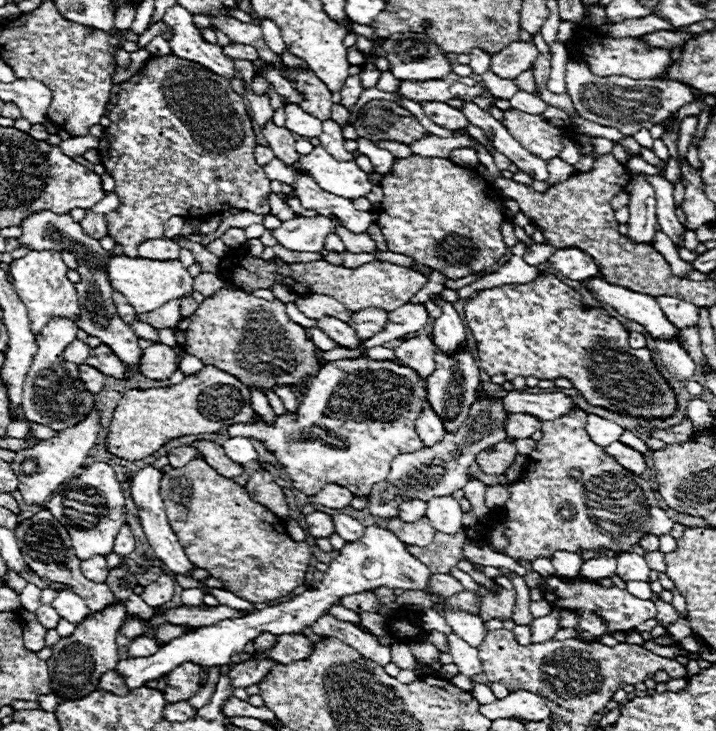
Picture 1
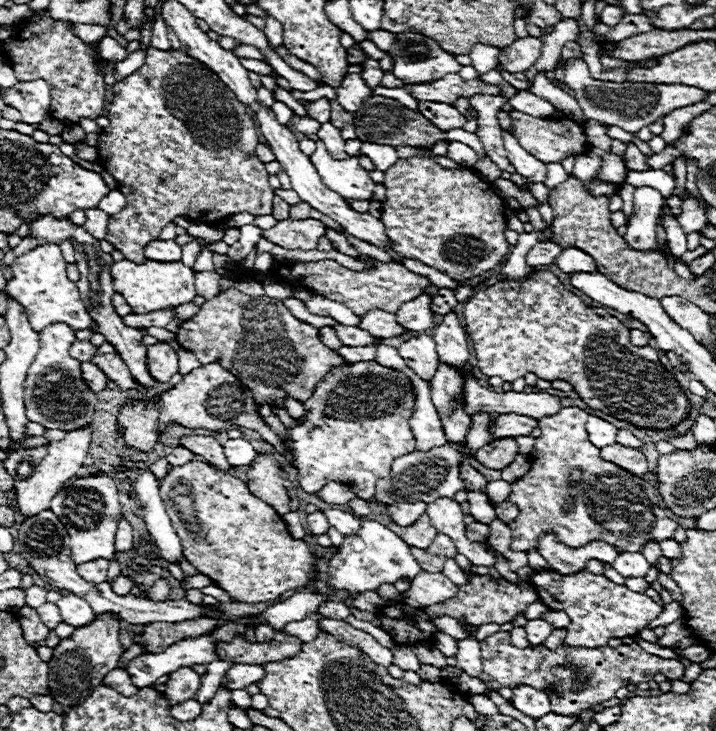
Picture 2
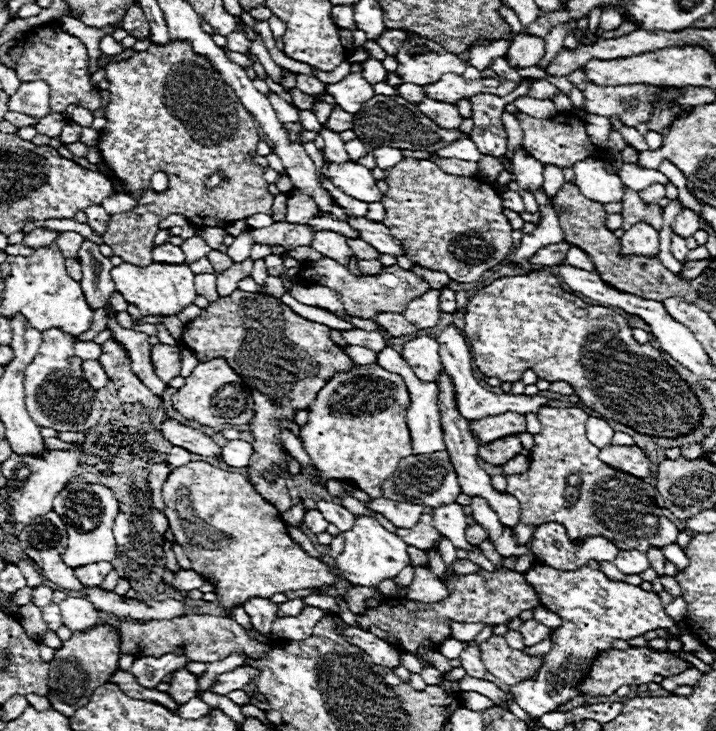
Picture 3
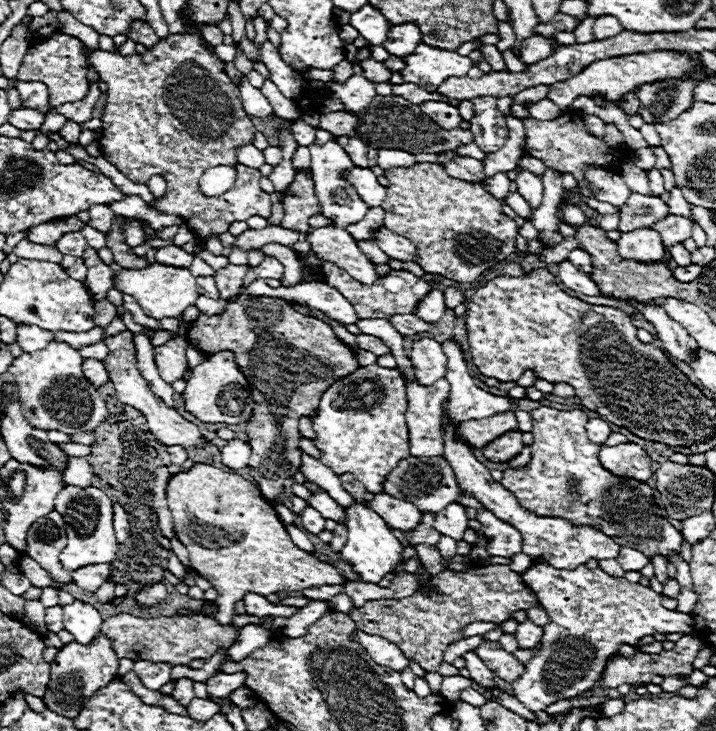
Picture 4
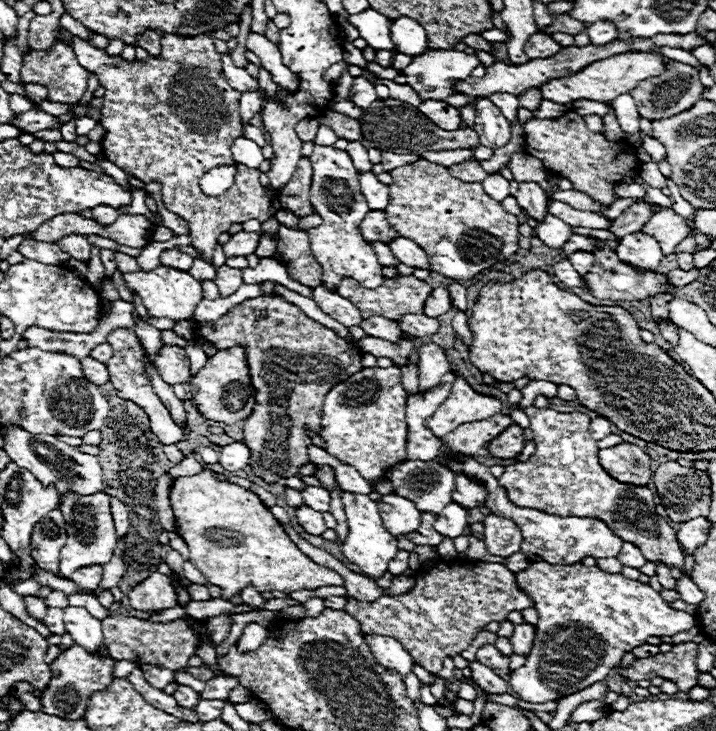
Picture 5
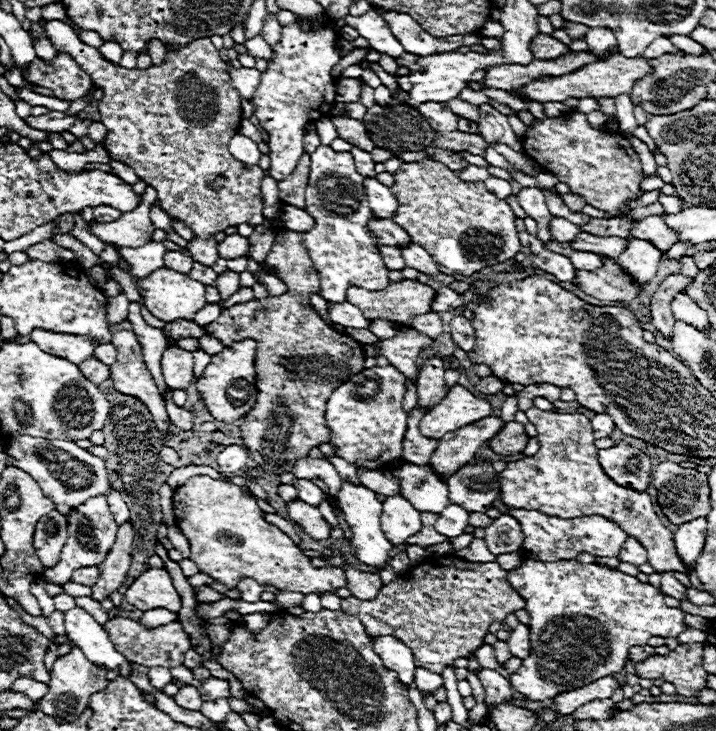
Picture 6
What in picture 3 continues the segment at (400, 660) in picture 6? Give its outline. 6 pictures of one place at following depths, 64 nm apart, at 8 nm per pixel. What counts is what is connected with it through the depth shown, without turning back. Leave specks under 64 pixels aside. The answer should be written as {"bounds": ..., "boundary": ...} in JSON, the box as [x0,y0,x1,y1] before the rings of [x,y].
{"bounds":[342,628,400,668],"boundary":[[[360,628],[342,630],[342,636],[348,642],[354,642],[358,648],[362,648],[378,666],[386,666],[386,668],[400,666],[400,650],[396,646],[388,644],[386,640],[376,638],[374,634],[360,630]]]}

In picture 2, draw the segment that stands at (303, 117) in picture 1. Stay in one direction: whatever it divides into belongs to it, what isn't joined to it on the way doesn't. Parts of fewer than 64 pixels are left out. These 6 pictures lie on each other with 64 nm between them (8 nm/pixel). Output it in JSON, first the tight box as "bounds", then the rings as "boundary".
{"bounds":[290,116,320,134],"boundary":[[[294,116],[294,120],[290,122],[290,126],[296,126],[302,134],[316,134],[318,132],[318,128],[320,128],[320,122],[316,122],[316,120],[312,120],[310,116],[306,116],[306,118],[298,118],[298,116]]]}

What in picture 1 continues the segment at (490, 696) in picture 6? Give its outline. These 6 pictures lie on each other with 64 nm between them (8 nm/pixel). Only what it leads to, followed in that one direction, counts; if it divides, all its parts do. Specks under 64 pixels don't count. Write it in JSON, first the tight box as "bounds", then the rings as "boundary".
{"bounds":[448,634,482,676],"boundary":[[[448,634],[448,642],[450,642],[450,654],[452,654],[454,664],[458,666],[460,674],[474,676],[474,674],[482,672],[482,662],[478,658],[478,648],[470,646],[462,638],[458,638],[456,634]]]}

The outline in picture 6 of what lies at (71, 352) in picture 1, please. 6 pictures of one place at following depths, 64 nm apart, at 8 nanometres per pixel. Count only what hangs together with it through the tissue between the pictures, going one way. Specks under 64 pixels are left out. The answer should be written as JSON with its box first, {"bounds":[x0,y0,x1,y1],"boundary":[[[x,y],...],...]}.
{"bounds":[94,344,116,366],"boundary":[[[100,344],[100,346],[96,346],[96,350],[94,350],[94,356],[100,360],[100,362],[106,362],[106,366],[112,366],[114,364],[114,360],[116,360],[116,348],[112,346],[112,344]]]}

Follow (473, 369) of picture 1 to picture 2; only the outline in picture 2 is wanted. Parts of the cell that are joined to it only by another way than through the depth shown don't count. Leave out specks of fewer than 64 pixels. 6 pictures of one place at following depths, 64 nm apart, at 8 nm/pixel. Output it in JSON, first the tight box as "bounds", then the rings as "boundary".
{"bounds":[430,364,470,444],"boundary":[[[440,364],[430,384],[432,402],[442,418],[446,440],[450,444],[462,444],[470,428],[470,416],[464,412],[462,400],[462,374],[452,366]]]}

